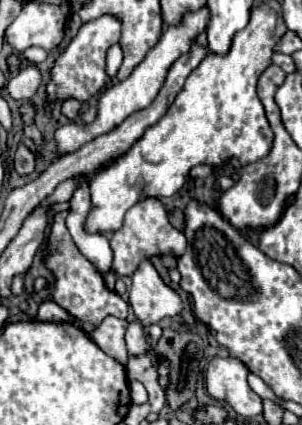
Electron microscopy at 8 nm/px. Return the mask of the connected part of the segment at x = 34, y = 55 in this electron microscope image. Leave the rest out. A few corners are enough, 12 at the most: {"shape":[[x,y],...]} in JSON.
{"shape":[[31,47],[23,53],[29,63],[41,63],[47,51],[41,47]]}

